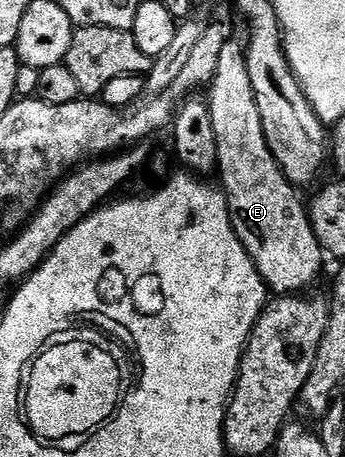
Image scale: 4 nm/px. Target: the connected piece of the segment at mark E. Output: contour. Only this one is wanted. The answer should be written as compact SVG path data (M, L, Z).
M231 39L224 43L220 59L216 62L216 75L208 86L208 100L212 127L216 130L216 155L218 156L217 176L222 176L220 188L226 195L226 206L230 208L232 227L244 243L244 251L252 259L256 271L266 281L267 290L278 295L298 295L313 283L322 269L324 254L312 231L307 202L302 201L299 190L284 175L280 163L264 139L264 127L260 123L260 107L256 107L256 91L252 91L252 79L248 75L246 47L241 40Z

